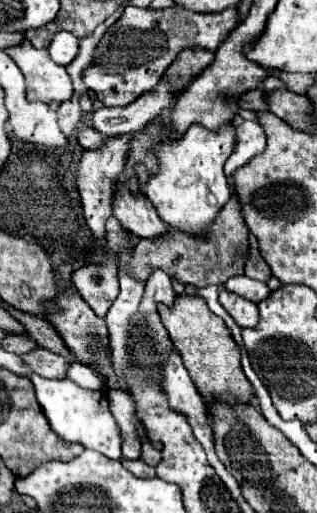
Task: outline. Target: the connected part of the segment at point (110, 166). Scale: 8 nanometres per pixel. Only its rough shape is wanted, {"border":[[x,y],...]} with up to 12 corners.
{"border":[[133,135],[83,153],[77,187],[87,225],[105,235]]}

